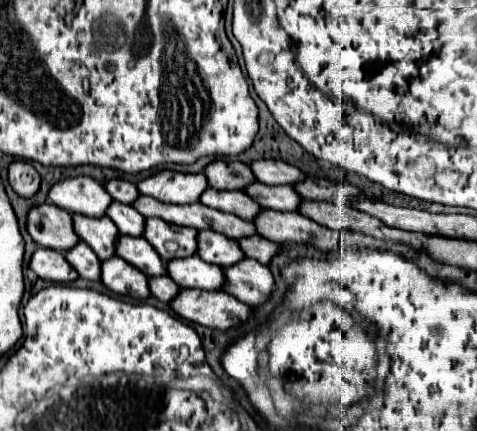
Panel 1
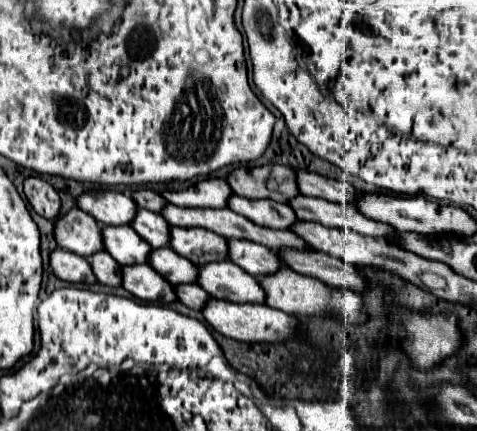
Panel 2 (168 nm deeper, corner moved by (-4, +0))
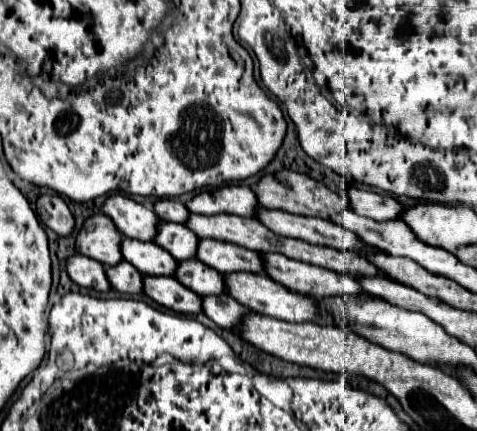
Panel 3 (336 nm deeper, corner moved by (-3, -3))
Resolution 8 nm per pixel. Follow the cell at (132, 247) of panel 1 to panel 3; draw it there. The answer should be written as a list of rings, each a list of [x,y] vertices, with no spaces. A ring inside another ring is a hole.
[[[189,259],[185,263],[177,263],[177,271],[173,275],[181,285],[189,287],[197,295],[221,295],[223,293],[223,275],[205,267],[197,259]]]

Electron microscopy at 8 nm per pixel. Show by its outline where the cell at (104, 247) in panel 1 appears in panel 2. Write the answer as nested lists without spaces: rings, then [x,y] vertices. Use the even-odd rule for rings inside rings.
[[[104,226],[102,234],[106,252],[114,256],[118,264],[146,264],[152,248],[134,232],[132,226]]]

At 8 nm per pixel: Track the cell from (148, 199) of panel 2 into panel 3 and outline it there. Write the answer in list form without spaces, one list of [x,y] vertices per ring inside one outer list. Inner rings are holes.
[[[159,199],[153,205],[155,215],[161,221],[173,221],[173,223],[185,223],[189,217],[189,211],[185,209],[183,203],[179,201],[171,201],[171,199]]]

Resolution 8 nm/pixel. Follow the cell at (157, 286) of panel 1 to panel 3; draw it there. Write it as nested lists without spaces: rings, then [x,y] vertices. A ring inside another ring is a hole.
[[[205,295],[201,297],[203,313],[215,321],[223,329],[233,329],[245,313],[249,313],[247,307],[241,307],[233,297],[227,295]]]

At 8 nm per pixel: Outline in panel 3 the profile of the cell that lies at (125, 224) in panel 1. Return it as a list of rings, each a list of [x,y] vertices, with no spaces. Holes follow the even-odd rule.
[[[161,221],[157,225],[157,239],[153,239],[153,241],[161,249],[169,251],[177,261],[185,261],[185,259],[195,257],[199,237],[193,231],[189,231],[185,225]]]

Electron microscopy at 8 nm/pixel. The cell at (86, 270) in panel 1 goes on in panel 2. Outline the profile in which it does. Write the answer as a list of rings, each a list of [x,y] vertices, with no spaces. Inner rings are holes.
[[[98,252],[88,260],[98,282],[106,286],[122,286],[122,266],[118,266],[118,262],[112,256],[108,256],[108,252]]]

